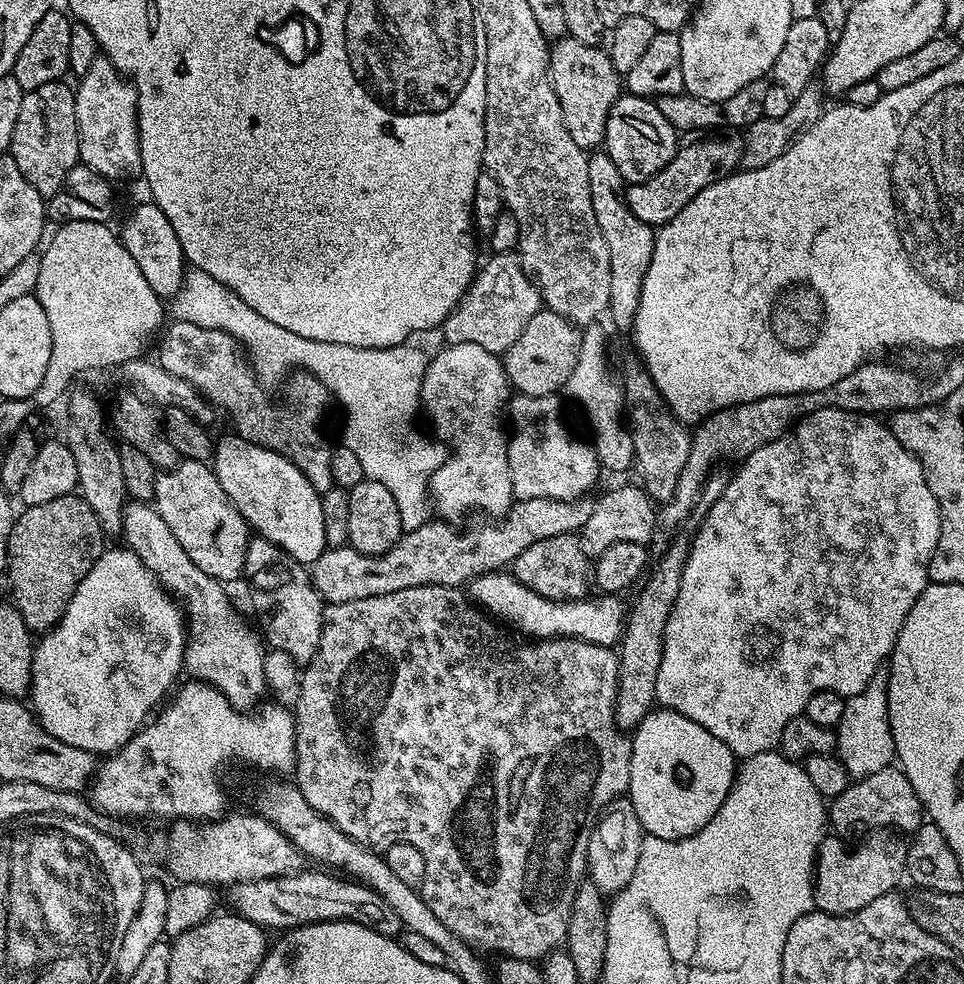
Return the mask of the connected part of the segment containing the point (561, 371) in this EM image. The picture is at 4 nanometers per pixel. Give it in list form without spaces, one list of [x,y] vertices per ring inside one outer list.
[[[542,310],[526,322],[526,330],[518,334],[518,342],[503,353],[504,372],[508,383],[521,396],[551,396],[565,387],[581,345],[581,329],[557,312]]]

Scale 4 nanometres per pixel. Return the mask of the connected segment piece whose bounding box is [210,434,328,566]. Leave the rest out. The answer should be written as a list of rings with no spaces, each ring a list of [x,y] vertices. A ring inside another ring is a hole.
[[[227,434],[215,441],[210,467],[222,490],[240,511],[249,529],[265,536],[301,566],[310,566],[328,547],[326,529],[322,523],[321,493],[306,482],[306,474],[282,454],[258,446],[246,438]]]

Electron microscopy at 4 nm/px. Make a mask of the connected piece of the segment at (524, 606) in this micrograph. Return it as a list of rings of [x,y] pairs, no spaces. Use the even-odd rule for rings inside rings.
[[[504,570],[487,572],[484,576],[477,576],[471,581],[471,599],[482,605],[493,617],[501,621],[509,620],[516,628],[521,628],[521,633],[529,634],[534,638],[551,638],[554,636],[574,636],[578,640],[585,640],[591,644],[603,644],[605,646],[619,645],[626,625],[626,608],[619,604],[617,597],[612,594],[597,595],[597,600],[585,598],[582,600],[547,600],[545,596],[538,595],[516,579],[515,575]]]

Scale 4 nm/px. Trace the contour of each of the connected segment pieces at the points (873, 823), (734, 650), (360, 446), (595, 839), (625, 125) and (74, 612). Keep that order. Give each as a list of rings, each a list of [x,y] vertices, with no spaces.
[[[896,766],[878,770],[878,774],[870,774],[861,780],[852,780],[842,794],[831,797],[826,816],[831,831],[836,834],[845,834],[851,828],[895,830],[901,834],[911,834],[917,832],[926,820],[918,794],[914,786],[910,786],[910,778],[906,778],[906,774]]]
[[[837,408],[814,410],[814,414],[802,418],[794,427],[789,428],[787,432],[783,432],[778,438],[774,438],[774,442],[766,442],[766,446],[762,446],[758,450],[751,452],[750,455],[743,457],[741,464],[744,465],[737,470],[736,476],[734,472],[734,475],[729,479],[722,498],[718,498],[718,502],[711,504],[703,513],[704,521],[701,522],[700,529],[696,532],[696,537],[694,535],[691,537],[688,545],[686,566],[682,570],[682,586],[678,590],[678,598],[670,610],[670,618],[666,622],[666,630],[664,631],[662,662],[658,666],[658,678],[656,679],[656,704],[661,709],[677,712],[694,722],[698,722],[698,726],[710,730],[710,734],[714,734],[714,738],[726,742],[726,746],[730,746],[730,750],[737,758],[747,758],[754,754],[773,751],[780,743],[782,730],[786,730],[786,722],[790,722],[795,716],[801,715],[806,702],[810,702],[810,698],[818,690],[829,688],[845,698],[866,690],[870,678],[874,678],[876,671],[885,667],[886,661],[891,657],[892,648],[896,645],[896,639],[902,630],[902,622],[906,622],[906,614],[910,614],[914,602],[920,597],[924,587],[930,583],[928,579],[928,563],[938,546],[938,538],[940,537],[940,503],[936,501],[930,486],[926,482],[919,460],[900,445],[898,438],[894,438],[892,429],[887,423],[879,424],[876,420],[879,419],[875,415],[862,412],[847,412]]]
[[[193,266],[185,271],[182,286],[178,290],[178,294],[171,297],[170,304],[172,304],[174,314],[172,316],[177,321],[222,330],[234,337],[237,345],[242,346],[246,353],[252,371],[265,385],[282,379],[284,375],[287,377],[293,370],[303,370],[309,377],[319,381],[330,393],[331,399],[337,400],[341,410],[344,411],[343,447],[354,450],[354,454],[358,454],[358,462],[362,462],[362,470],[367,479],[382,482],[382,486],[386,486],[386,490],[390,490],[390,494],[394,494],[394,502],[398,502],[398,514],[402,518],[404,532],[413,532],[418,530],[418,526],[428,523],[432,475],[434,470],[438,470],[438,466],[442,466],[446,452],[439,443],[433,442],[431,439],[429,439],[430,441],[423,440],[416,433],[416,424],[412,421],[412,415],[418,412],[418,389],[420,380],[424,376],[426,363],[426,356],[423,356],[418,349],[408,348],[412,346],[355,348],[334,342],[314,342],[310,338],[290,334],[290,330],[286,330],[283,326],[277,326],[274,322],[269,322],[268,319],[262,318],[262,314],[258,314],[258,310],[246,306],[246,302],[242,302],[242,298],[238,298],[238,294],[234,294],[234,290],[230,290],[222,282],[218,282],[218,278],[210,278],[210,274]]]
[[[617,798],[600,813],[594,830],[590,834],[588,847],[587,879],[603,894],[615,894],[628,887],[634,870],[638,870],[638,854],[642,854],[642,842],[646,833],[634,814],[632,801]]]
[[[622,94],[607,118],[603,147],[628,184],[640,184],[662,171],[676,156],[676,127],[647,96]]]
[[[127,546],[119,547],[109,547],[94,562],[94,566],[86,574],[86,578],[82,578],[78,590],[70,598],[70,602],[64,611],[64,617],[57,622],[55,628],[43,633],[39,637],[38,643],[36,644],[36,653],[32,659],[32,690],[30,693],[30,701],[32,700],[33,705],[31,704],[31,707],[34,709],[40,724],[47,732],[54,734],[62,742],[70,742],[72,746],[78,746],[82,750],[93,754],[101,754],[100,752],[104,752],[103,754],[111,754],[117,748],[121,748],[131,736],[135,736],[145,721],[149,719],[148,711],[156,703],[159,705],[173,691],[174,685],[177,683],[176,675],[181,675],[184,667],[186,616],[182,611],[181,605],[169,593],[165,592],[160,581],[149,572],[148,568],[138,558],[136,552],[133,552]]]

